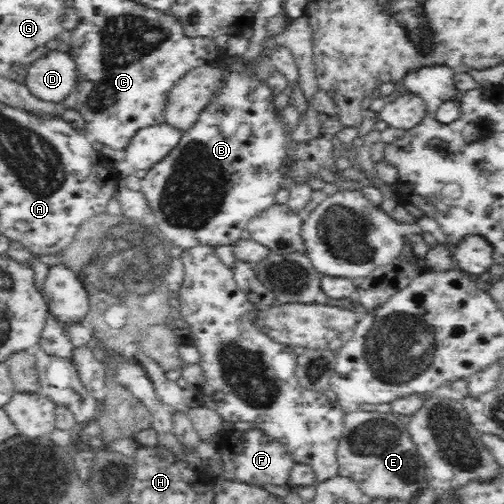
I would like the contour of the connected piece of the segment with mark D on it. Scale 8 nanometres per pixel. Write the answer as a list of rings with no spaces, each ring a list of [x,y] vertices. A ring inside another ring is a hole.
[[[62,50],[50,51],[40,62],[29,68],[25,84],[36,99],[58,103],[67,99],[79,82],[79,72],[73,56]]]

